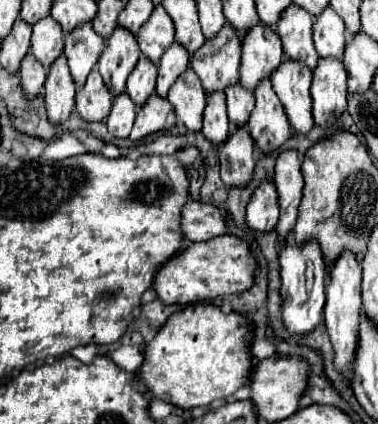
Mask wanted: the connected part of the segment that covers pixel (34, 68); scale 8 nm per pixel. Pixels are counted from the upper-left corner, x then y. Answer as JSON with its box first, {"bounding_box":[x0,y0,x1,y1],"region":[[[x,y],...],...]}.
{"bounding_box":[21,53,47,97],"region":[[[27,53],[27,57],[21,63],[21,85],[27,97],[35,97],[37,93],[41,93],[45,77],[47,77],[45,67],[31,53]]]}

